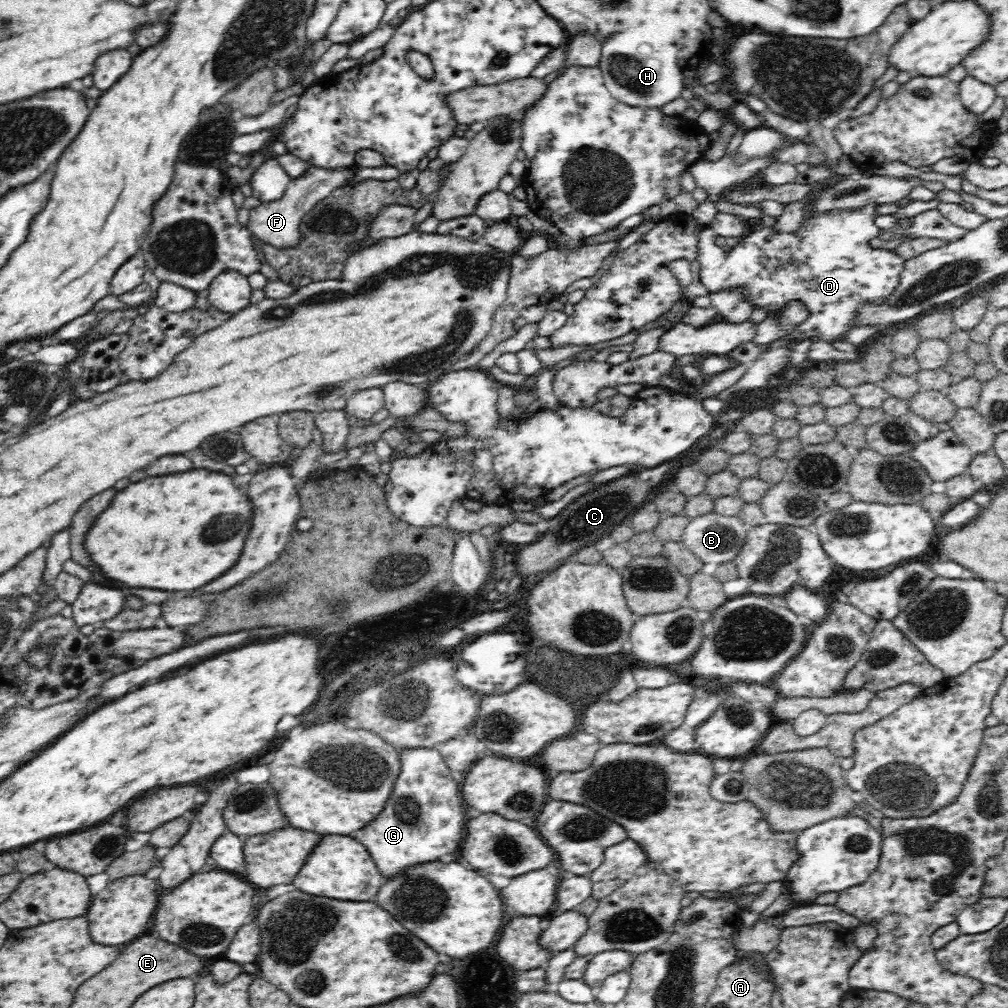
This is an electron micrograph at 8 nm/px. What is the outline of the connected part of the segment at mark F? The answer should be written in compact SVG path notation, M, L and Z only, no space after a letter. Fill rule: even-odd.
M356 162L333 169L309 164L304 174L289 182L282 198L262 203L260 206L250 209L247 228L264 243L275 247L294 246L300 238L299 228L303 216L308 214L317 202L320 202L323 198L328 198L333 190L346 186L350 180L354 180L358 167L360 166L357 166Z

